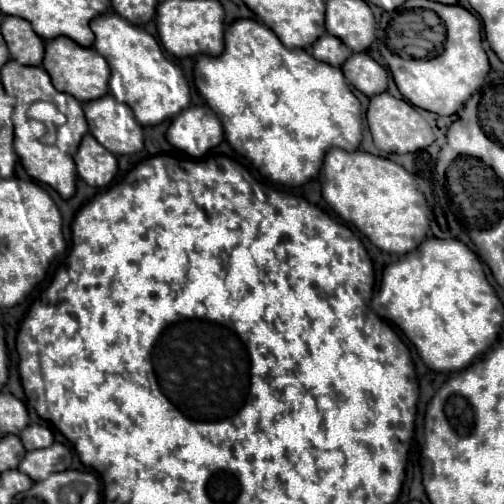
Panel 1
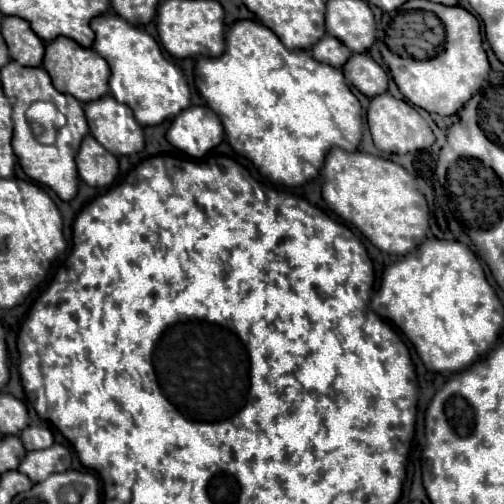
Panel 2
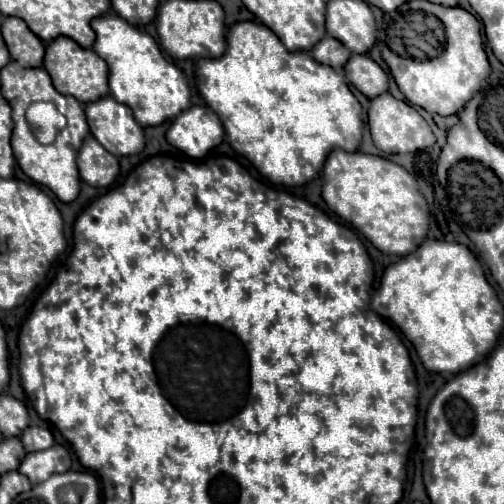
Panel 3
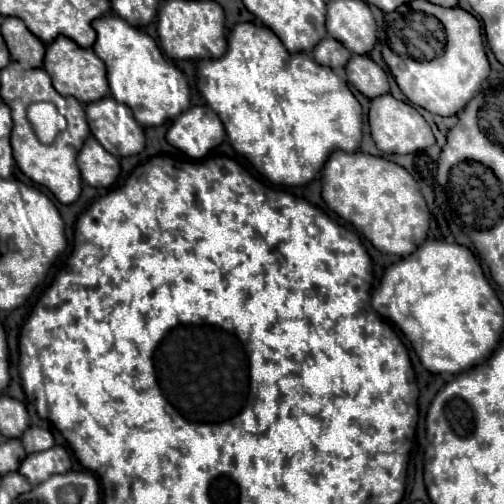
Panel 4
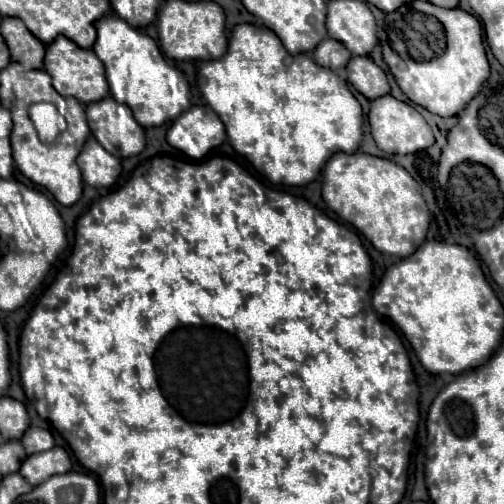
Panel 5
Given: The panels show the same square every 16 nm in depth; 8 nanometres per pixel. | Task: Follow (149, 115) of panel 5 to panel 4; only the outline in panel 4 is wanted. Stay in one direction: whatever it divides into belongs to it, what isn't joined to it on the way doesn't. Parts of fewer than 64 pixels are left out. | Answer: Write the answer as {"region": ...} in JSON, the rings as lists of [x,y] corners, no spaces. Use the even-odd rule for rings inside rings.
{"region":[[[116,14],[100,16],[92,22],[96,30],[94,52],[108,68],[108,86],[116,100],[128,104],[140,126],[160,126],[190,106],[190,88],[184,74],[170,64],[152,36],[130,26]]]}

